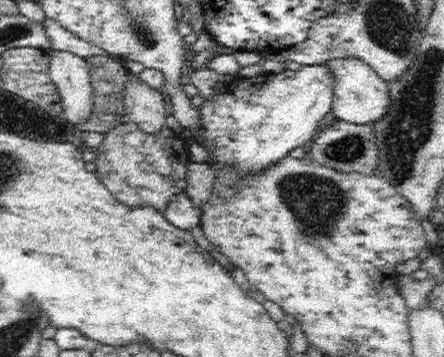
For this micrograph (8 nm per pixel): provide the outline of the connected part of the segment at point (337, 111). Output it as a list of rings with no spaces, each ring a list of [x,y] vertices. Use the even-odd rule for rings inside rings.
[[[353,57],[332,59],[326,62],[334,75],[332,114],[344,122],[374,124],[390,108],[389,83],[382,80],[365,62]]]

